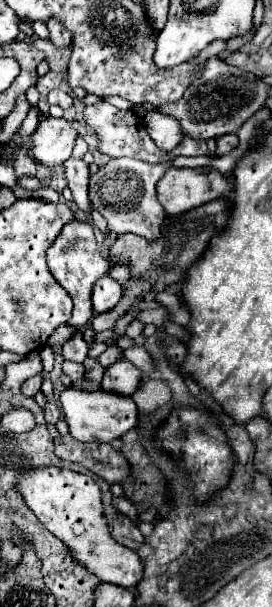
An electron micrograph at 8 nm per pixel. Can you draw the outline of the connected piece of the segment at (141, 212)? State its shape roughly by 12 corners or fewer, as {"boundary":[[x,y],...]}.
{"boundary":[[115,158],[89,200],[115,234],[161,236],[155,192],[169,164]]}

